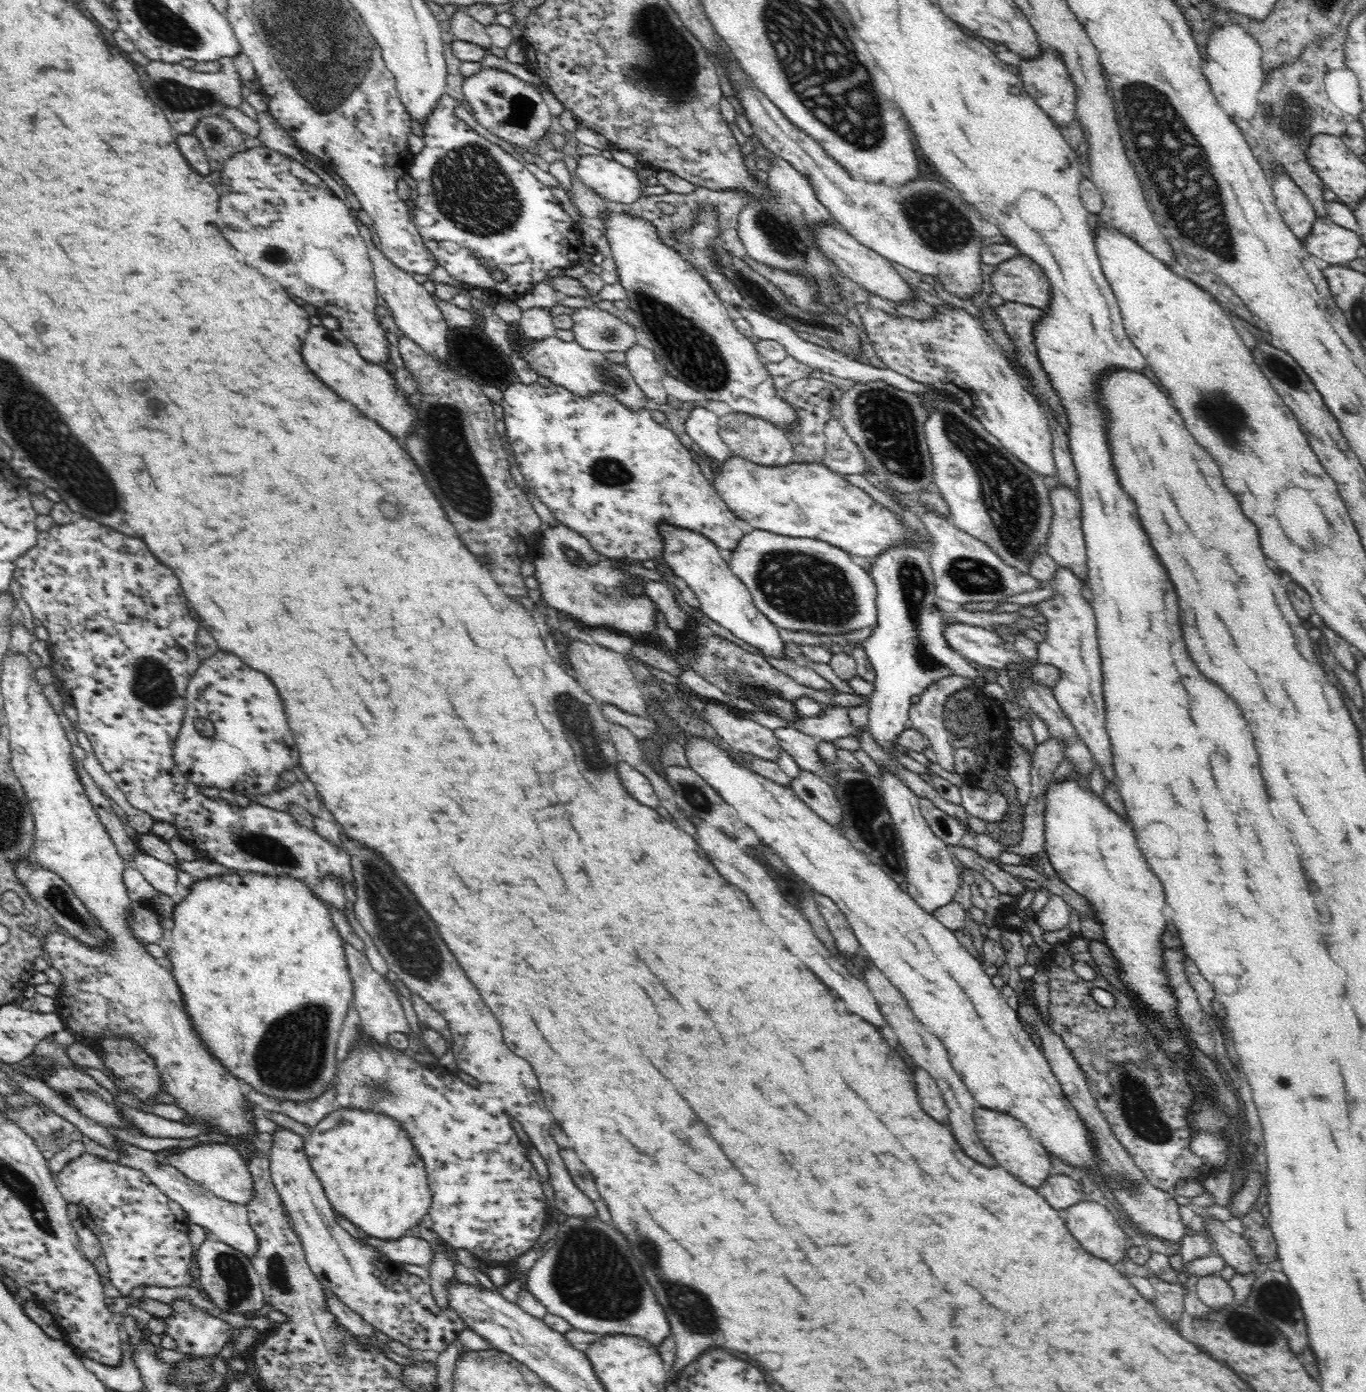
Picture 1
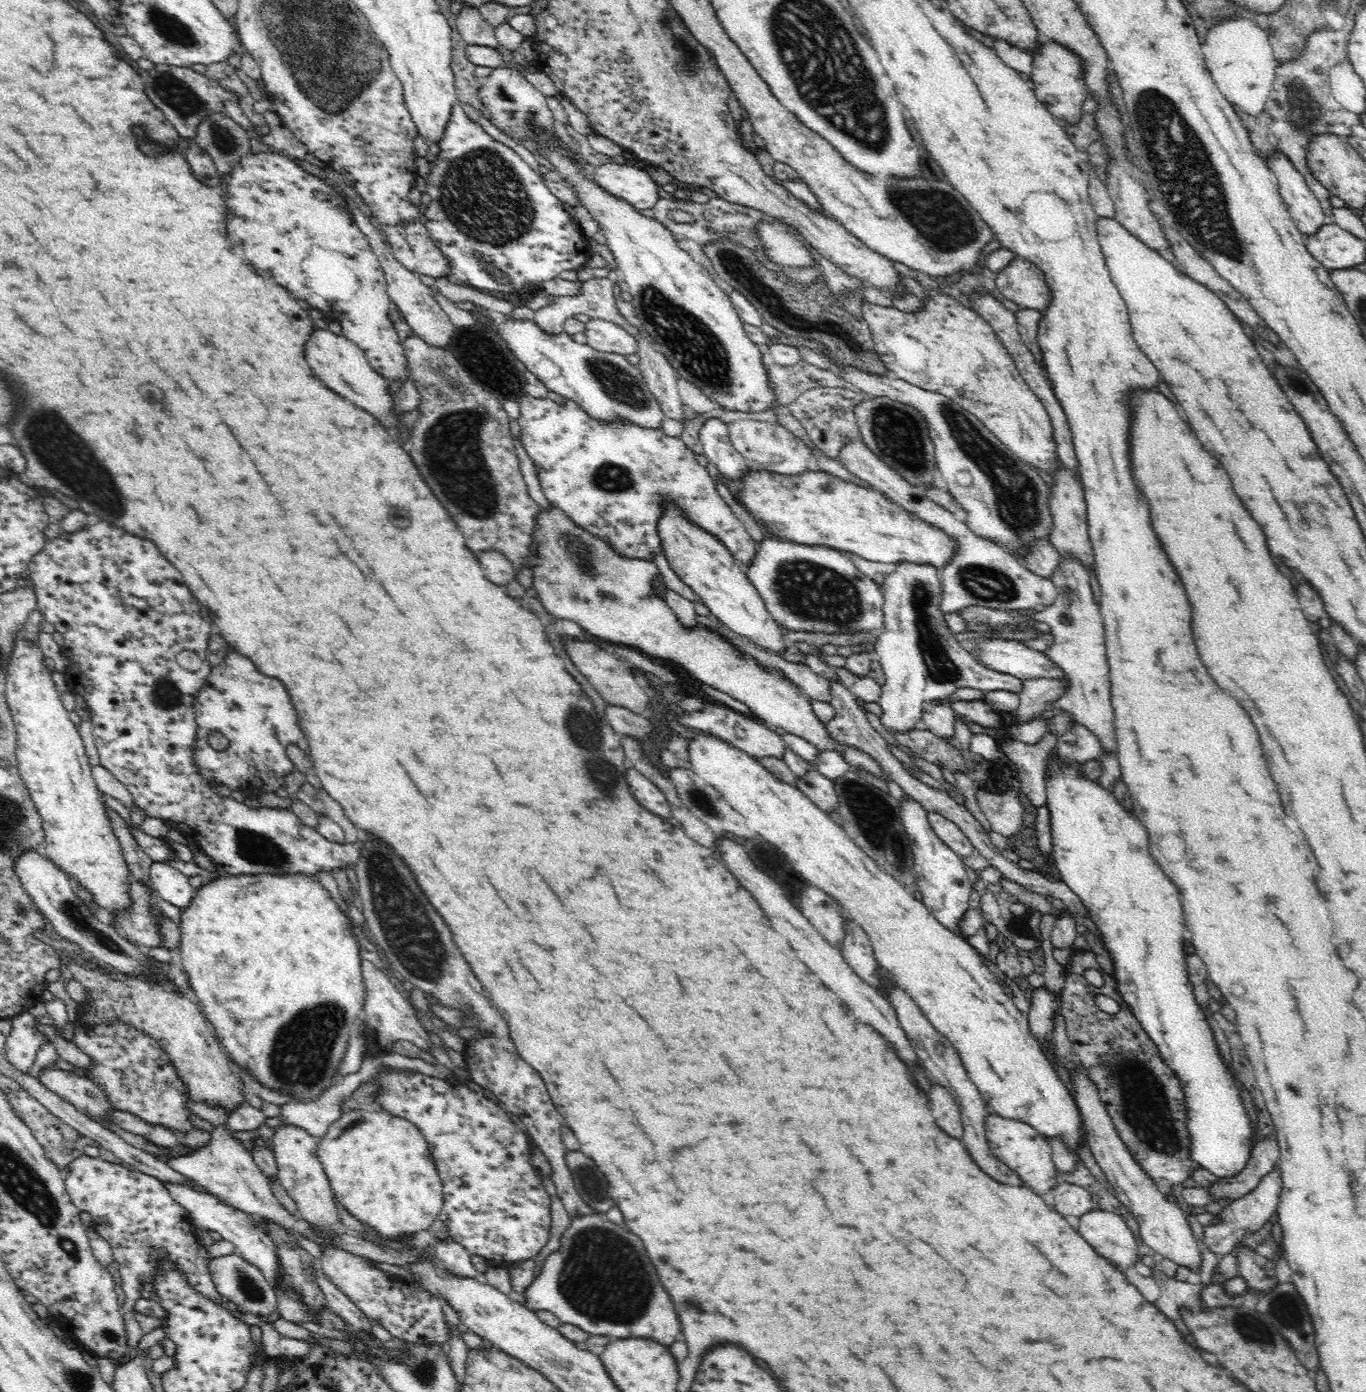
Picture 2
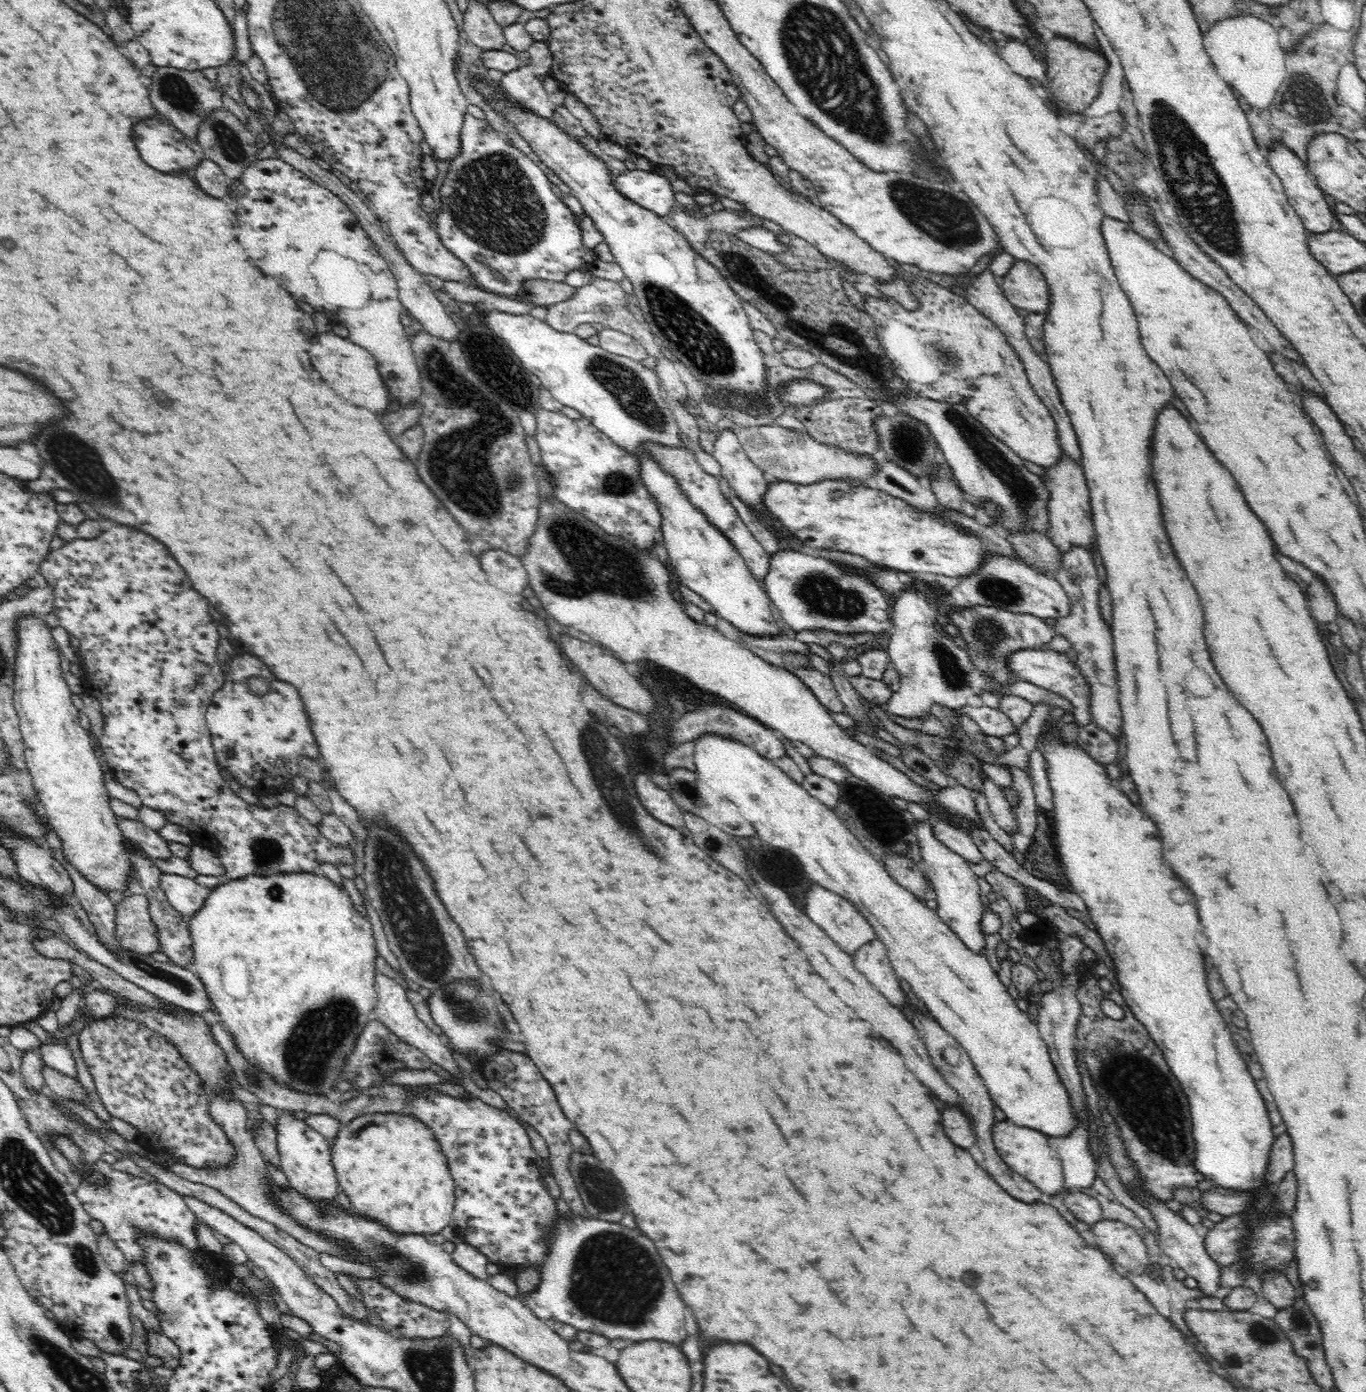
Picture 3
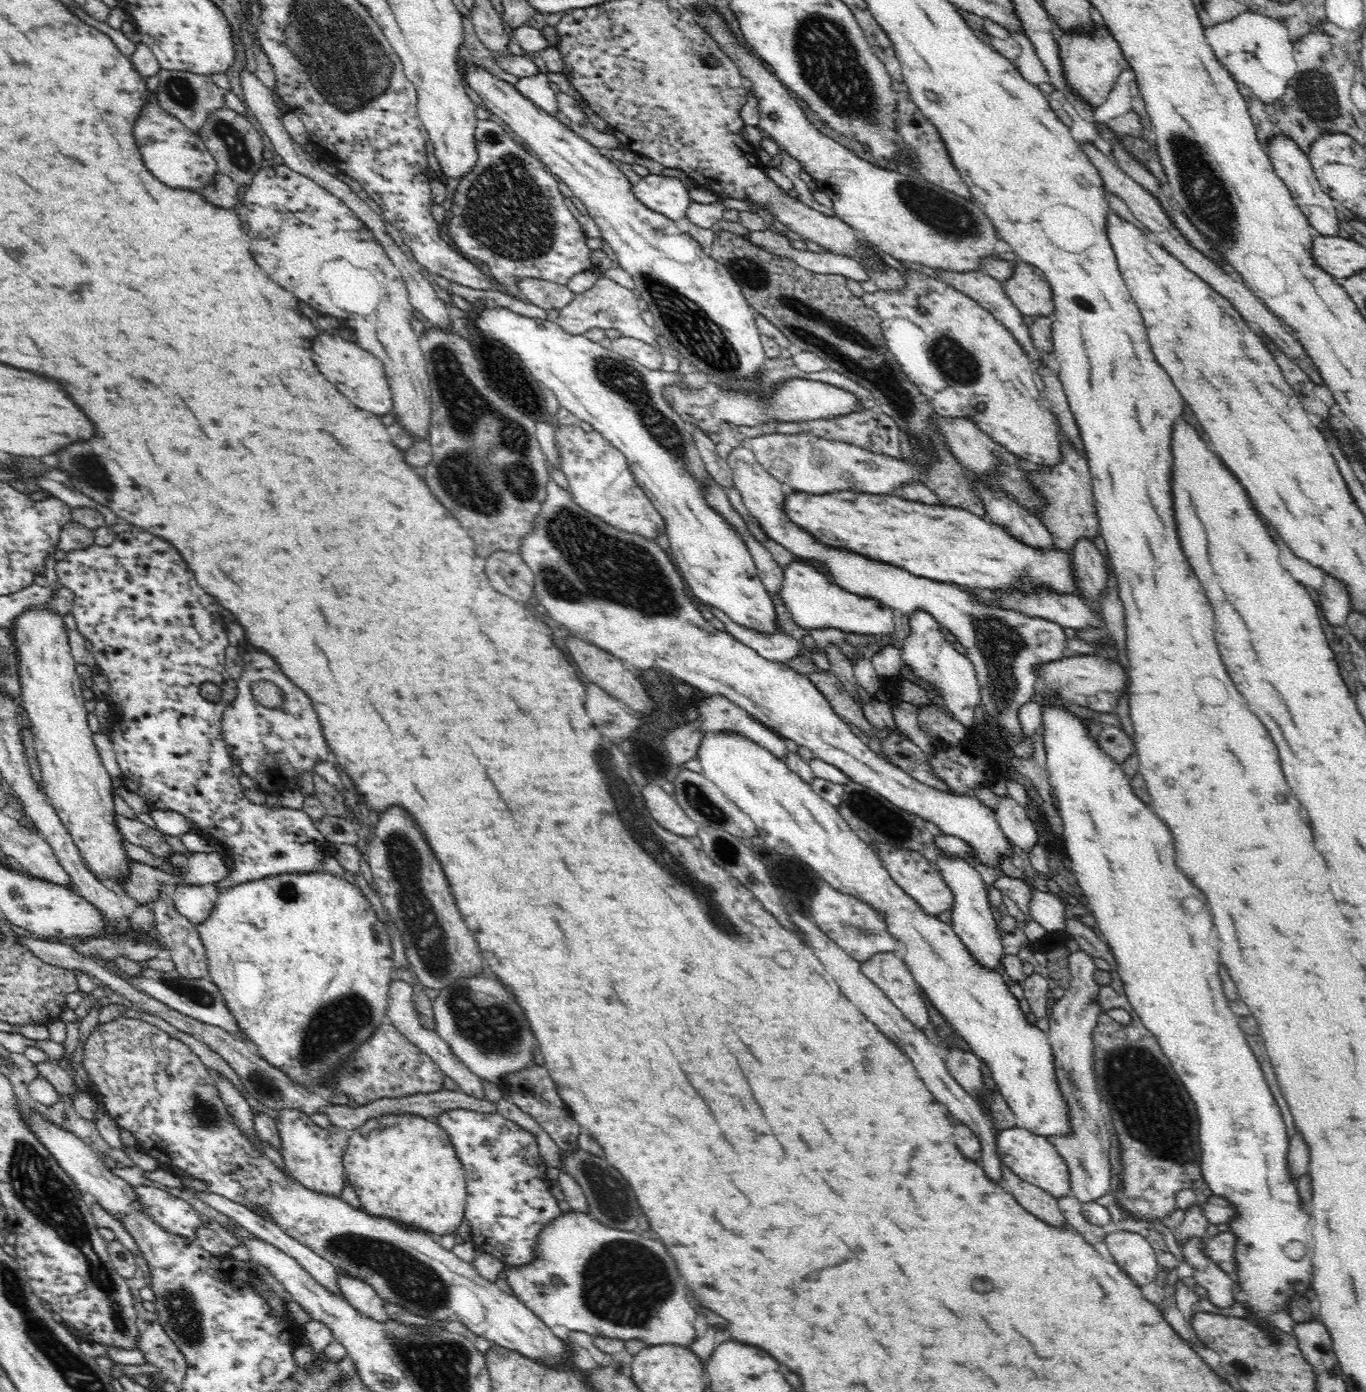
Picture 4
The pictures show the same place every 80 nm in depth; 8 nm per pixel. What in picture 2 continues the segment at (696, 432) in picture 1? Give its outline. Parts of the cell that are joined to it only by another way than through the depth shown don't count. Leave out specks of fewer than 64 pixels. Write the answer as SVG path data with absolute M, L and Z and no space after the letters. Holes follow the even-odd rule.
M710 420L704 424L700 433L702 453L733 482L740 482L744 472L748 472L748 461L732 444L727 424L720 420Z

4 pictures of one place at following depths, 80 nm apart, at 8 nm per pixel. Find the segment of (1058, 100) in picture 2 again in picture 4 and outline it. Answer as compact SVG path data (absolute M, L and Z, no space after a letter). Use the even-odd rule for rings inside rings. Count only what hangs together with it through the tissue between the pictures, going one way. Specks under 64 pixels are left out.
M1100 26L1095 27L1094 32L1088 32L1088 34L1085 32L1056 34L1055 40L1061 50L1059 56L1065 70L1066 83L1069 83L1070 87L1089 104L1098 107L1106 102L1121 73L1130 68L1120 44L1110 35L1109 30Z

